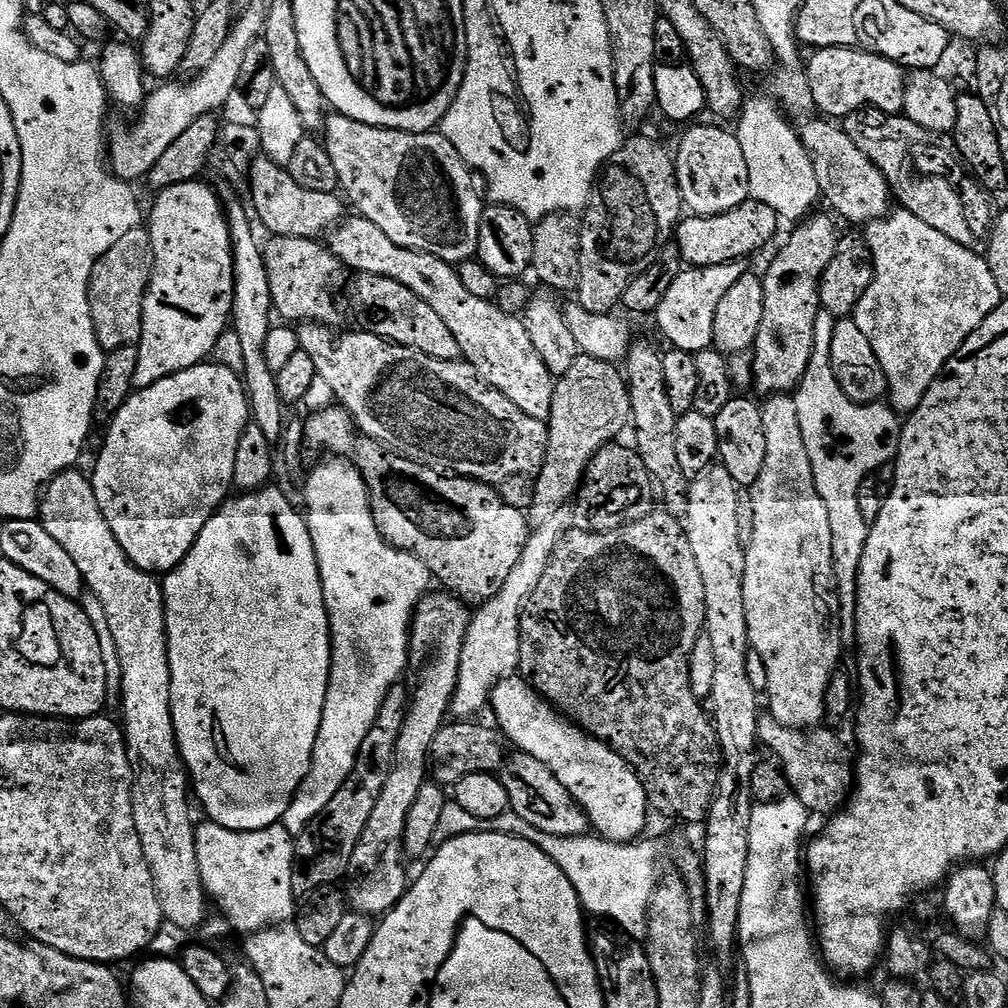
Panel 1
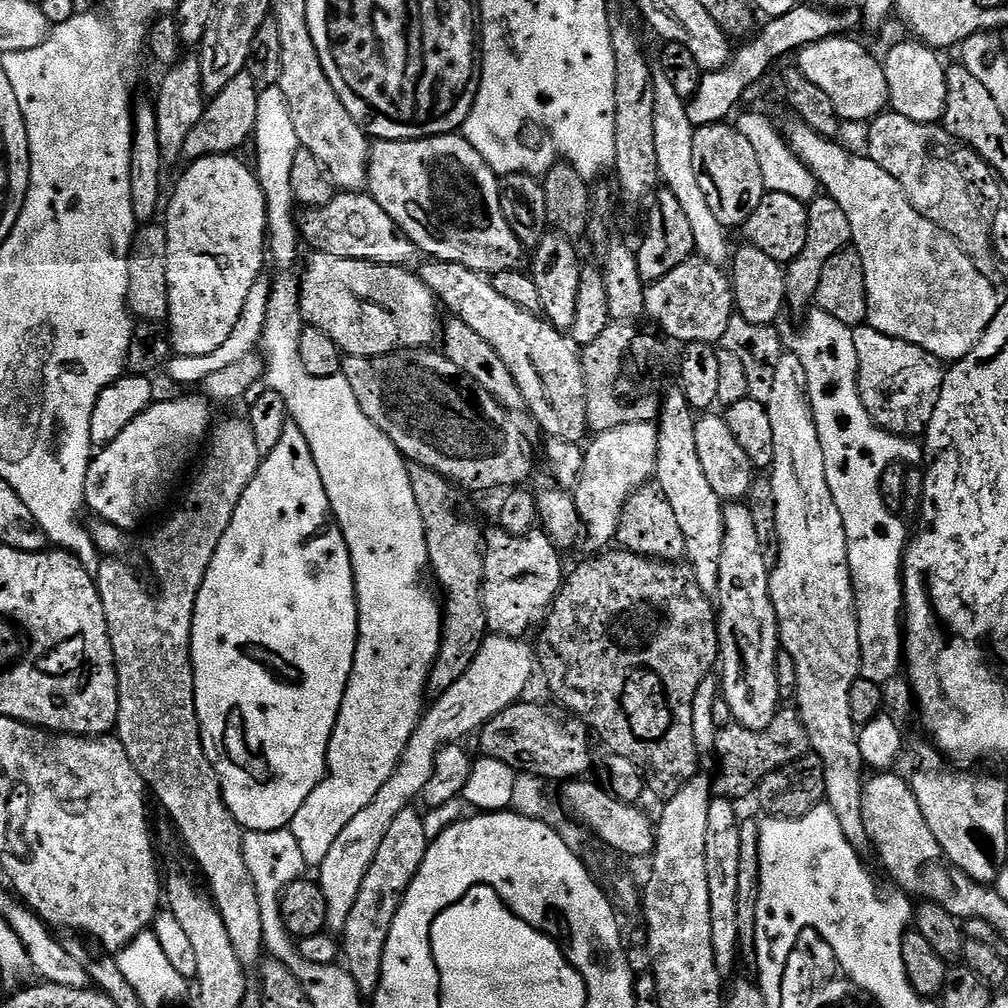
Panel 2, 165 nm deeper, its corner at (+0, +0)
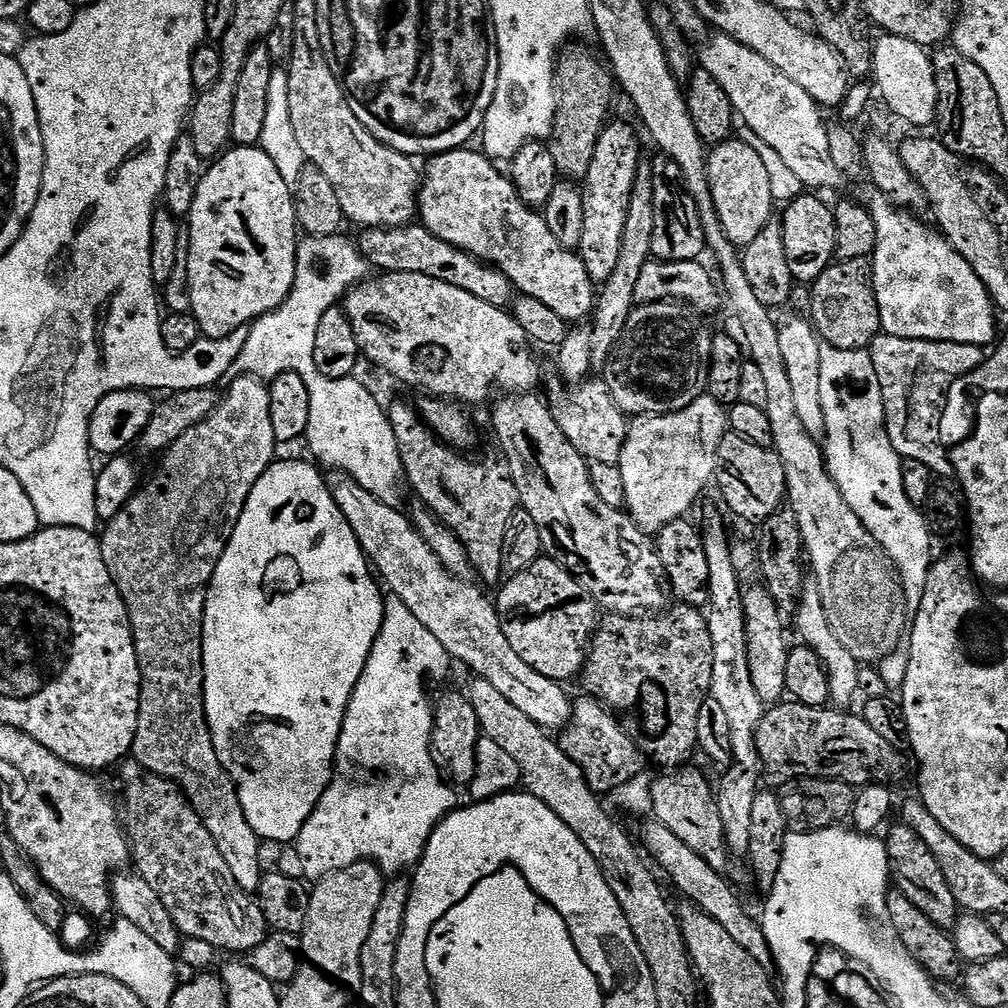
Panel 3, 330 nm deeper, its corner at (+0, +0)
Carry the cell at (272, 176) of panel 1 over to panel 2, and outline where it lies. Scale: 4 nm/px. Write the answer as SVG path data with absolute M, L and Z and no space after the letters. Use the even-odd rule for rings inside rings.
M341 191L326 206L305 211L298 223L303 243L307 247L309 244L312 252L334 254L334 258L401 266L411 265L411 260L418 256L418 249L400 231L394 218L390 218L390 214L386 214L386 210L382 210L382 206L374 202L371 194L363 191Z

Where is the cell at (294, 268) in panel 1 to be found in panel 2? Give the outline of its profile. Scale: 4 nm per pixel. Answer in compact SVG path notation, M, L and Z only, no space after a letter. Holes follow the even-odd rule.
M312 252L300 282L300 312L305 325L322 330L340 348L345 357L388 356L410 348L427 349L437 343L442 332L442 315L438 301L415 271L399 264L379 264L350 258L334 258L334 254Z

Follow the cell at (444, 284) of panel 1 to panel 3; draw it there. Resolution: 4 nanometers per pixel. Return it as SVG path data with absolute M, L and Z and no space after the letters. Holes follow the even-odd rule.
M588 378L572 390L564 409L559 409L560 429L570 438L570 442L589 462L604 462L619 465L624 449L624 437L628 434L629 421L626 414L616 404L603 379Z

